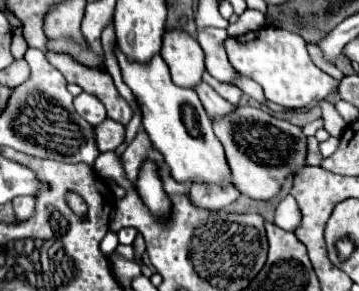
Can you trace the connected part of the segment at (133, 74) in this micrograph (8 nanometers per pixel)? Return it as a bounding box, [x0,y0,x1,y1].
[114,45,230,187]

